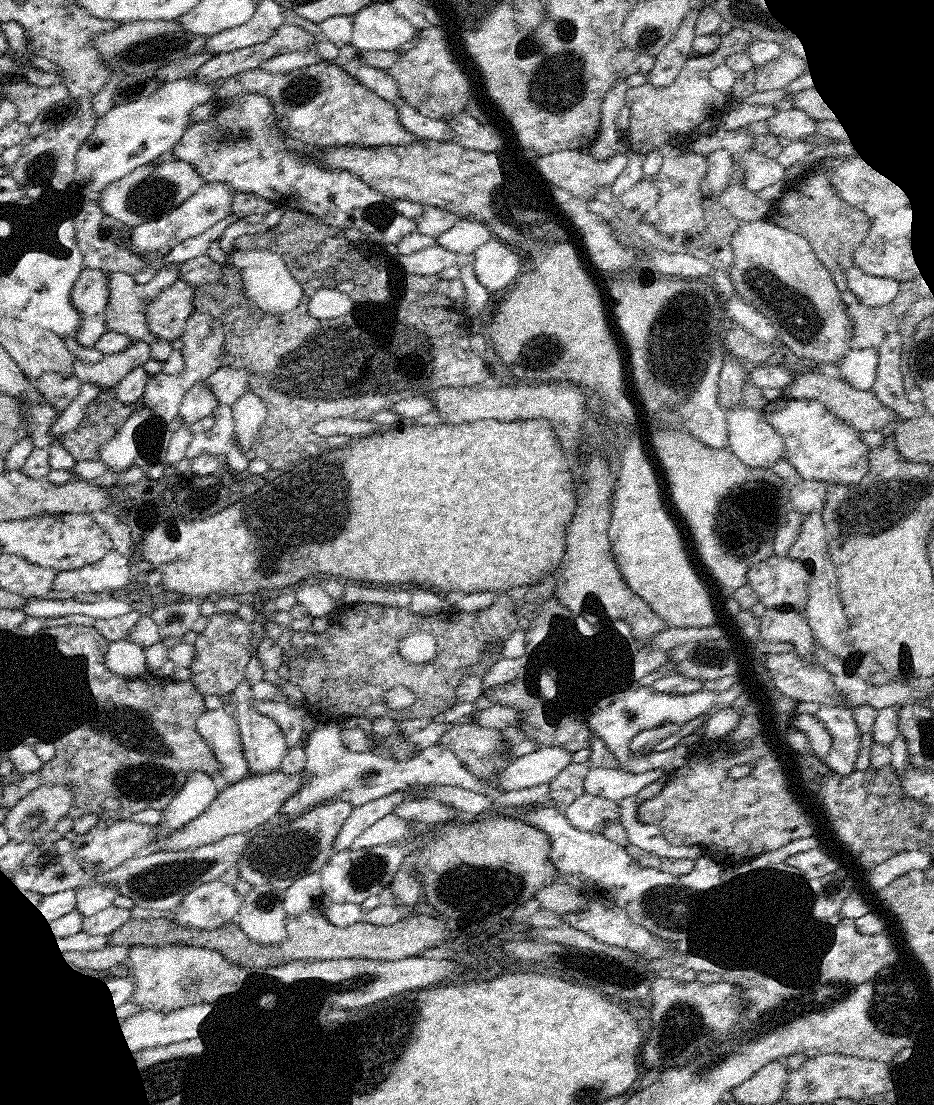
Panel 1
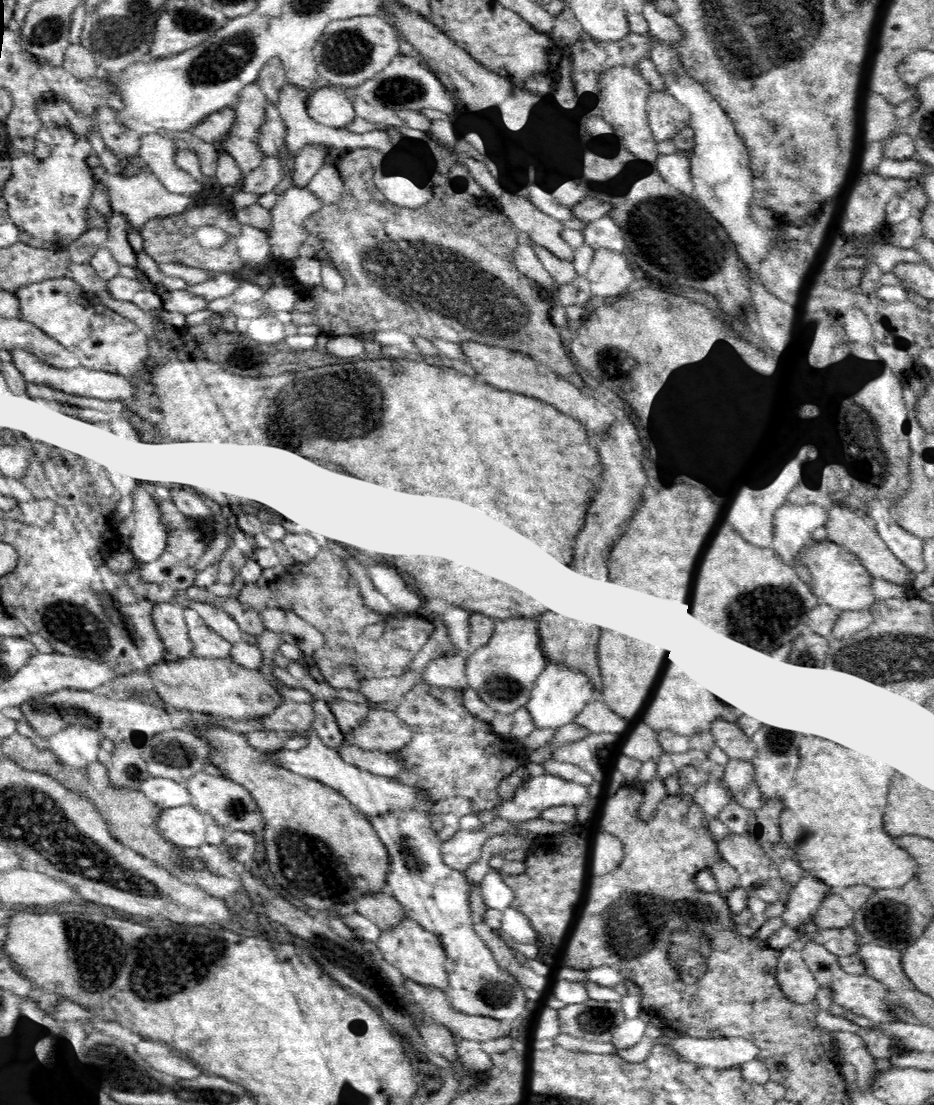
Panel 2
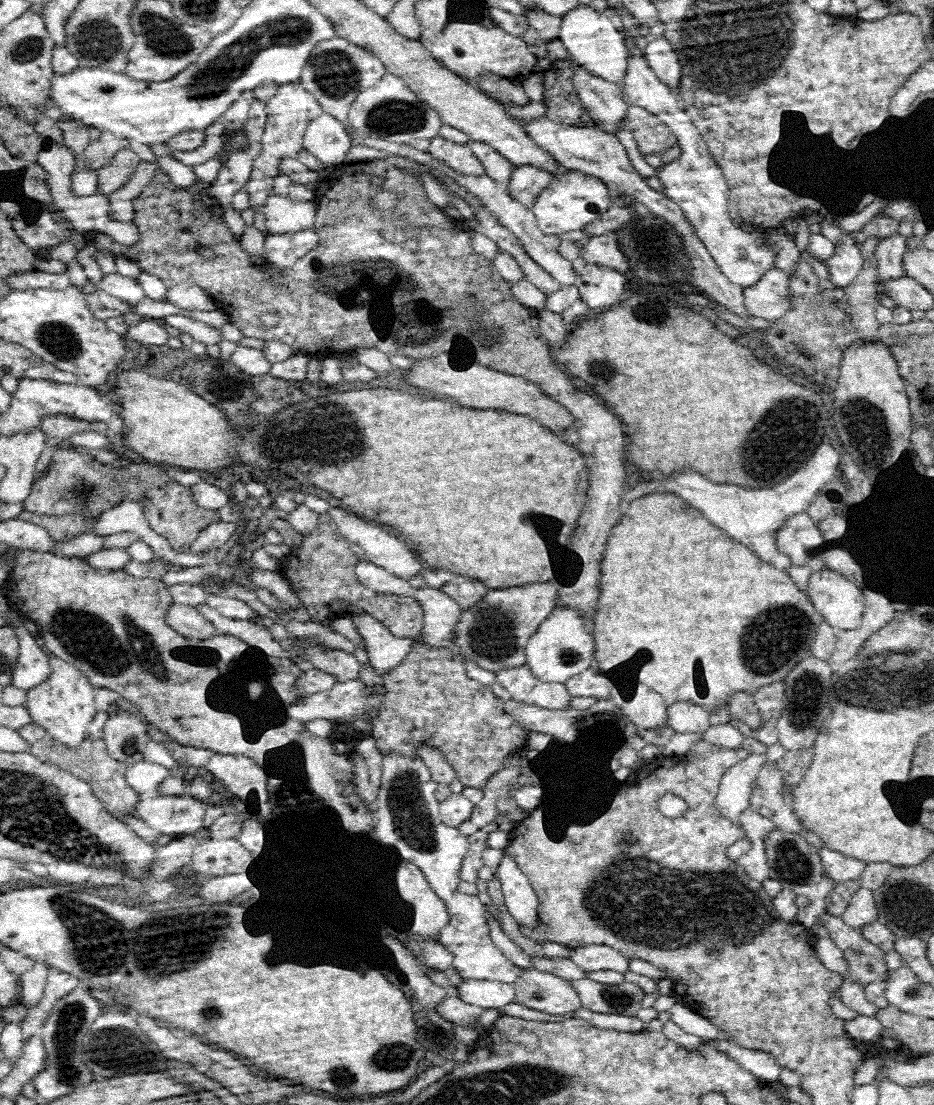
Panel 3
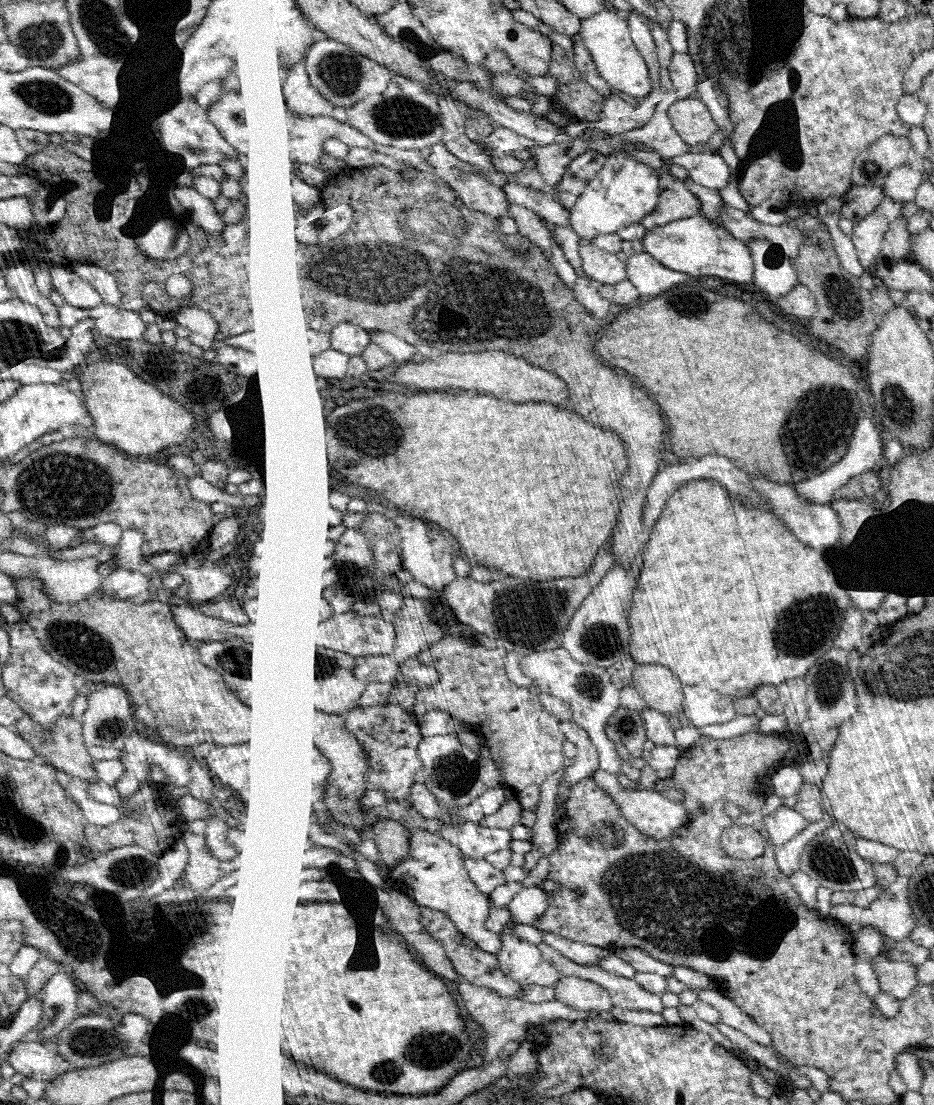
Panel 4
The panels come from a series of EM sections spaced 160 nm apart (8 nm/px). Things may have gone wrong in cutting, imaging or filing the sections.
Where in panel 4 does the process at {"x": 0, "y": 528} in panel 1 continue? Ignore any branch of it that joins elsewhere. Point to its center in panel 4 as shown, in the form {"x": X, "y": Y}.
{"x": 11, "y": 335}

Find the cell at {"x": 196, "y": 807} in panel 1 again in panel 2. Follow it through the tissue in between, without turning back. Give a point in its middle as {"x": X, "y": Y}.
{"x": 47, "y": 673}

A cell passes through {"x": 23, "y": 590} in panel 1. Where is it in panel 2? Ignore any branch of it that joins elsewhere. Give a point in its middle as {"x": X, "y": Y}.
{"x": 4, "y": 335}

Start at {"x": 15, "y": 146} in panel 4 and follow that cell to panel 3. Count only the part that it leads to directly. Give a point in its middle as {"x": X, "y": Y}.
{"x": 88, "y": 214}

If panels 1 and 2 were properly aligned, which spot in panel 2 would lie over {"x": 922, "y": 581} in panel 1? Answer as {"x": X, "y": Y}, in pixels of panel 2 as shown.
{"x": 870, "y": 810}

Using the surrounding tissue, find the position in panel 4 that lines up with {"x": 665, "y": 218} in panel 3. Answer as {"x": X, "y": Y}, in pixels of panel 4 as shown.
{"x": 698, "y": 213}

